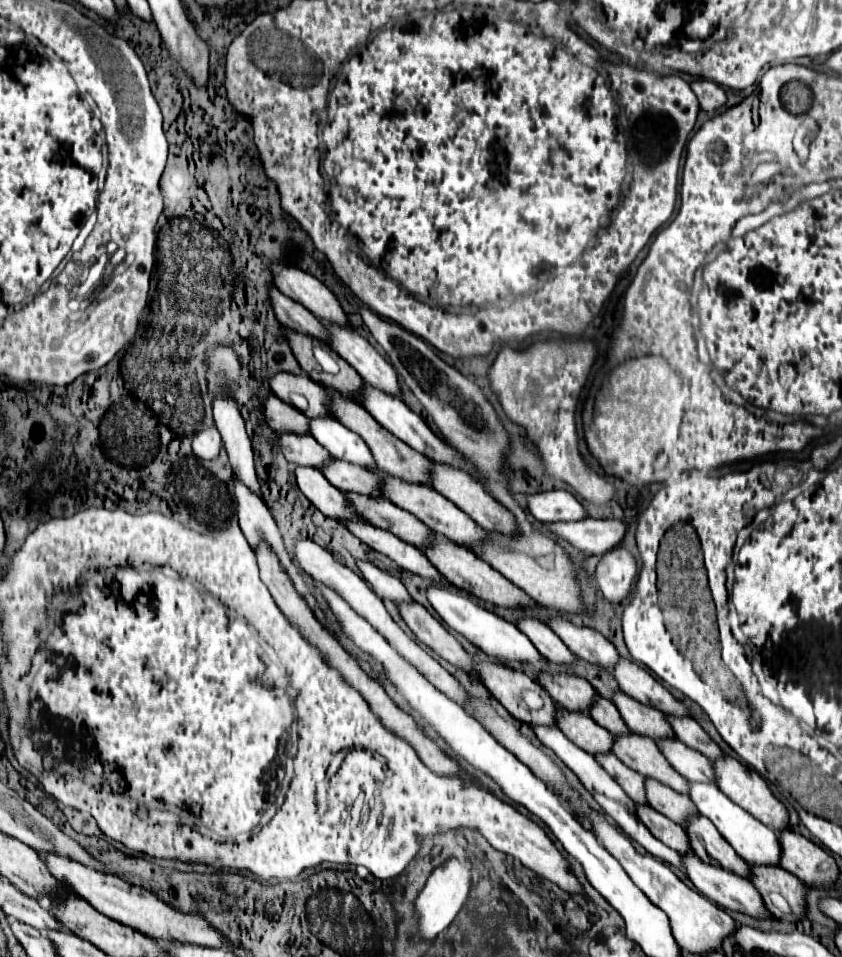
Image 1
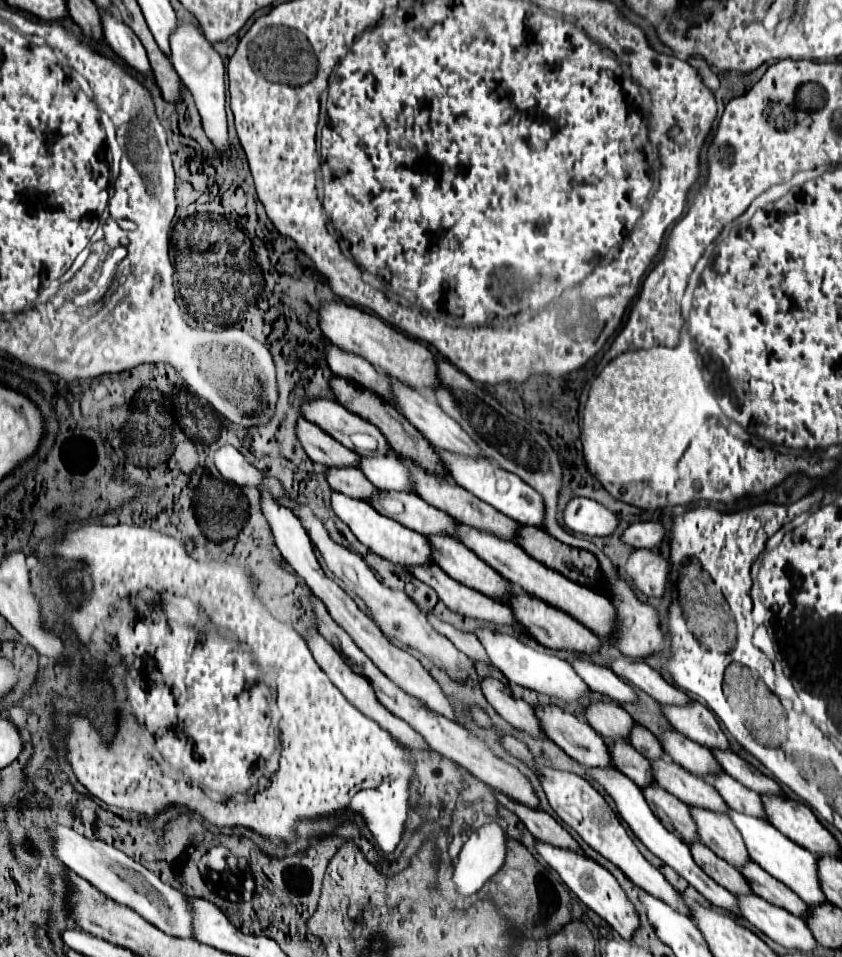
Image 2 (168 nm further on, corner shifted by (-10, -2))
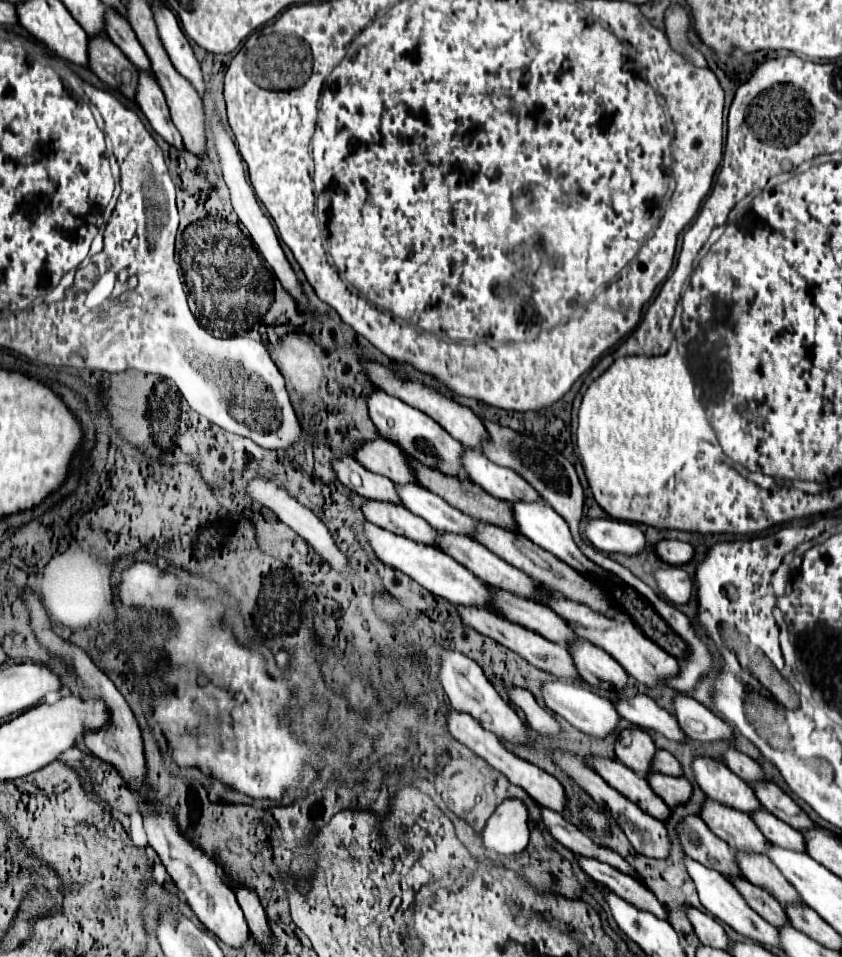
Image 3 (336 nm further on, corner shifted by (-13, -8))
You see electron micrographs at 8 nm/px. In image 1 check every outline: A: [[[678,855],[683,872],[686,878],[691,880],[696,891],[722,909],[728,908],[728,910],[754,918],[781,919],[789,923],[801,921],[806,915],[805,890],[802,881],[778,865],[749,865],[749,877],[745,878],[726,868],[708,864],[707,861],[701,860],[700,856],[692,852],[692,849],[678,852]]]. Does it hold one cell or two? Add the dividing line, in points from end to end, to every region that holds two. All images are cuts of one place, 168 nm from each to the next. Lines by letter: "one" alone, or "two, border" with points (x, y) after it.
A: two, border (748, 878), (748, 881), (760, 895), (764, 906), (773, 917)

